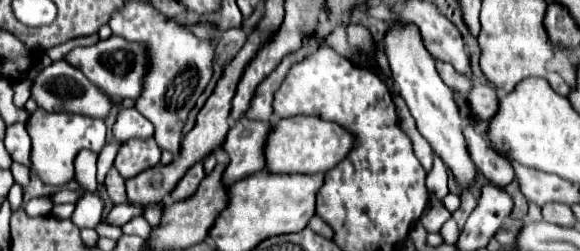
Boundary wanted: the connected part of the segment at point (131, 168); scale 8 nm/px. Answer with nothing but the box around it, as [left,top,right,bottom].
[113,139,161,179]

